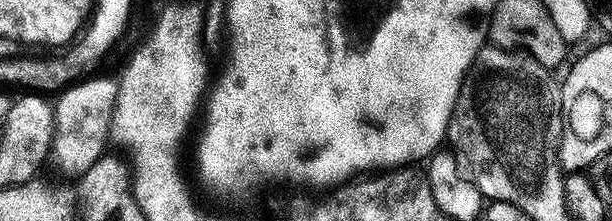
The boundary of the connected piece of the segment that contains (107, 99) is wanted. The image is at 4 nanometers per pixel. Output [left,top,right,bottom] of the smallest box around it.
[53,75,119,174]

